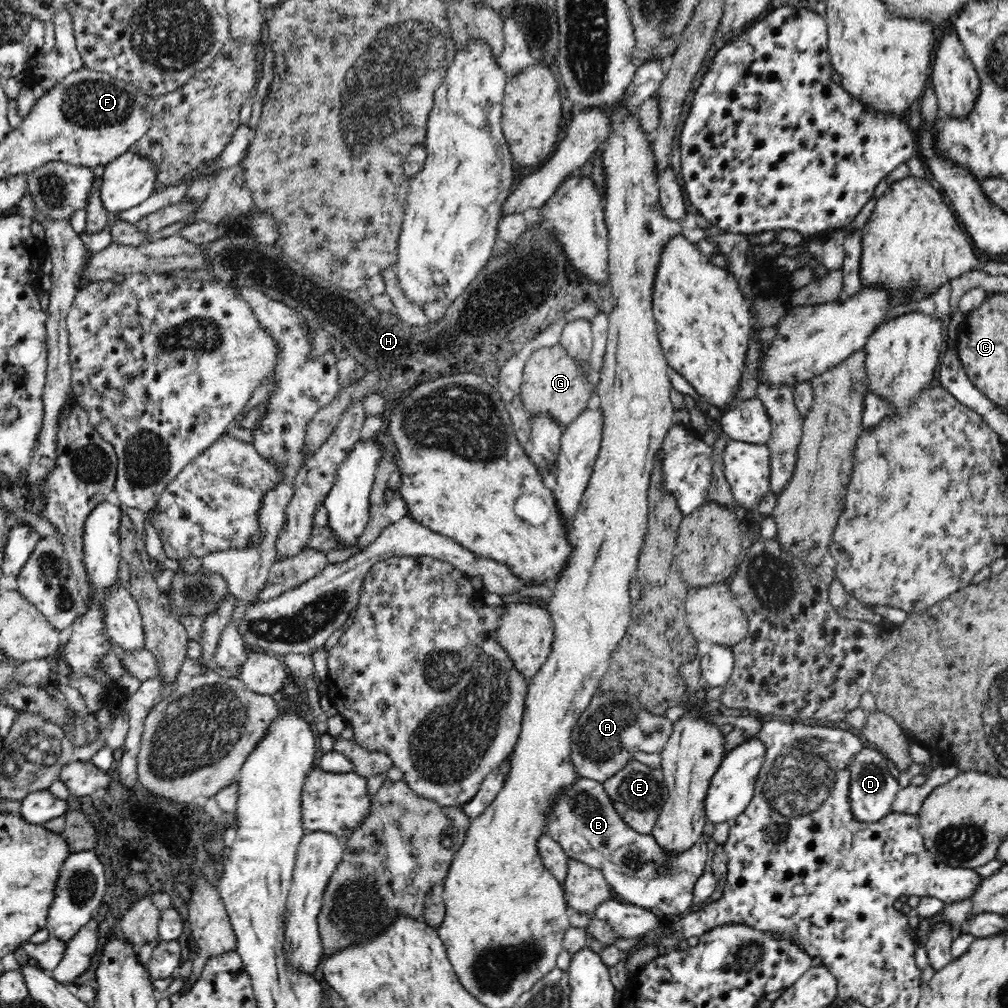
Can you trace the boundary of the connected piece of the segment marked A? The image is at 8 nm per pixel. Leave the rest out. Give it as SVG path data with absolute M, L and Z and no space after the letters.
M598 690L592 696L586 710L582 712L570 736L570 765L574 767L577 776L605 783L632 762L636 752L661 754L670 734L672 734L672 722L665 715L652 714L644 708L635 694L632 695L625 690Z

